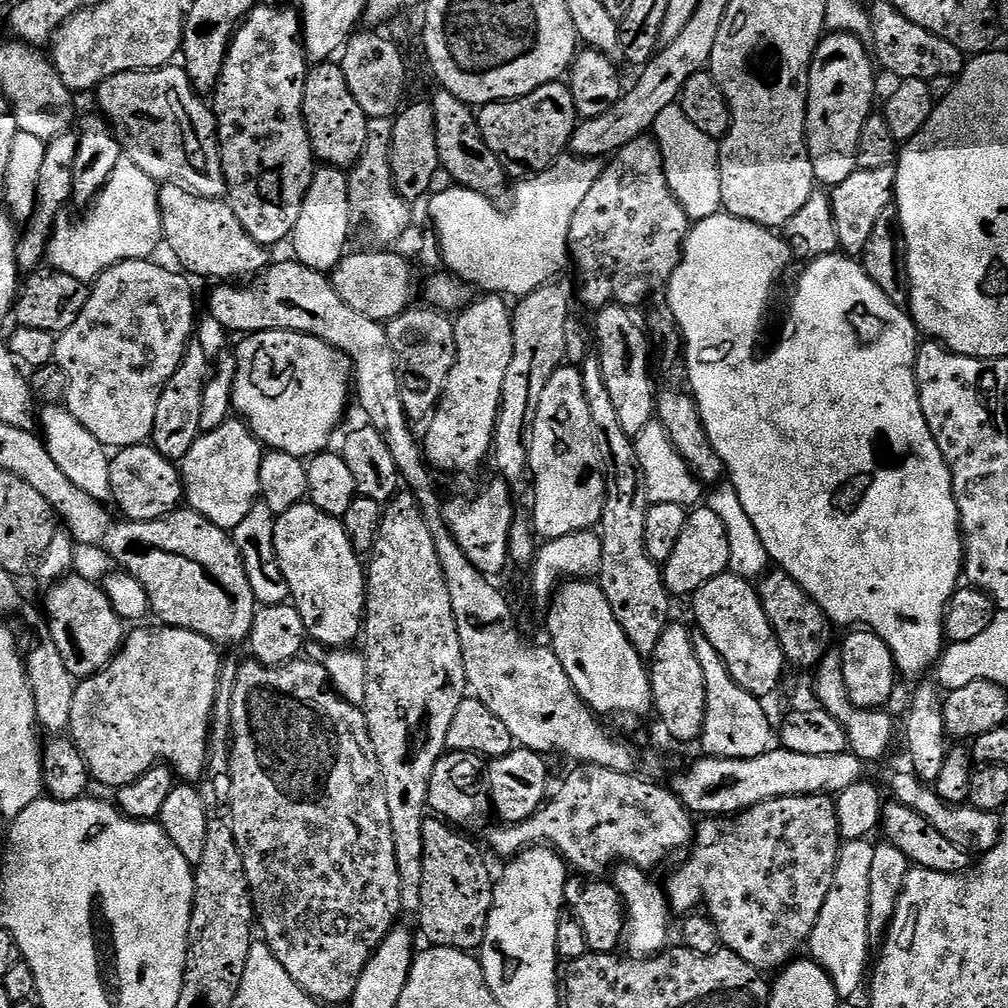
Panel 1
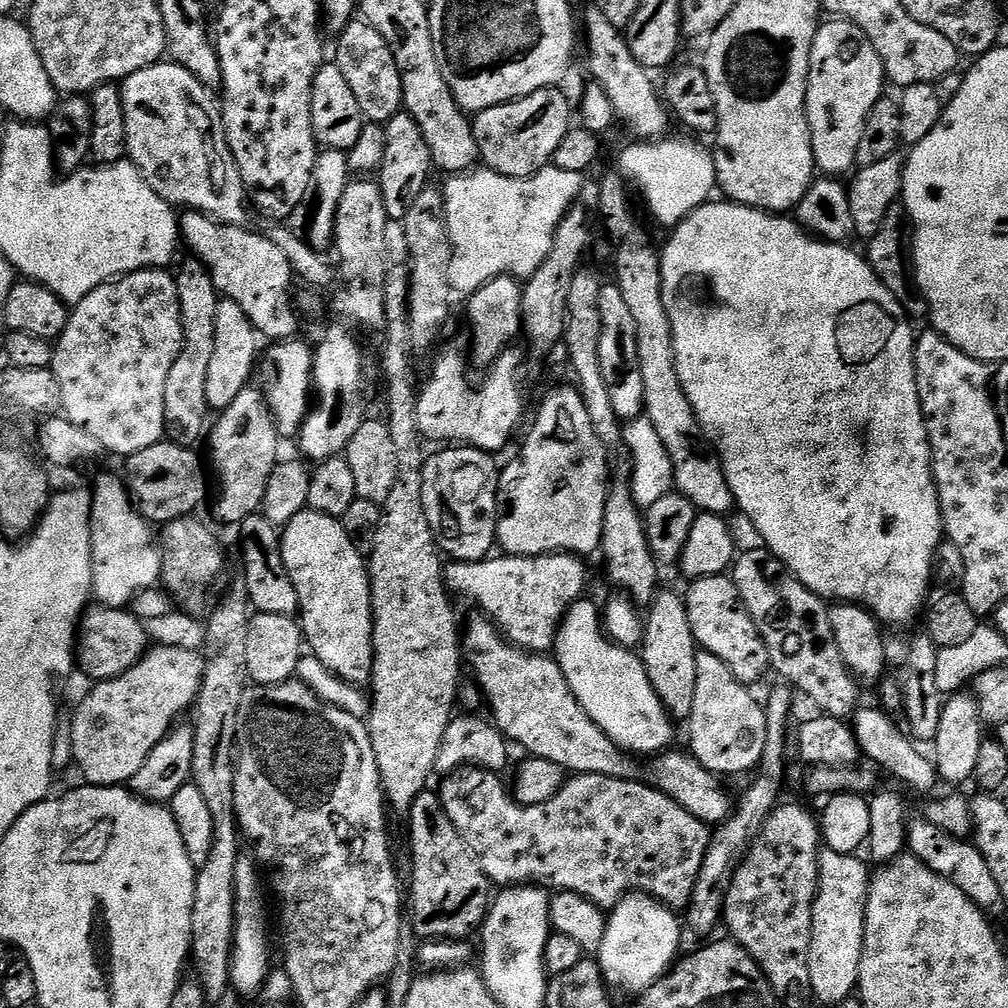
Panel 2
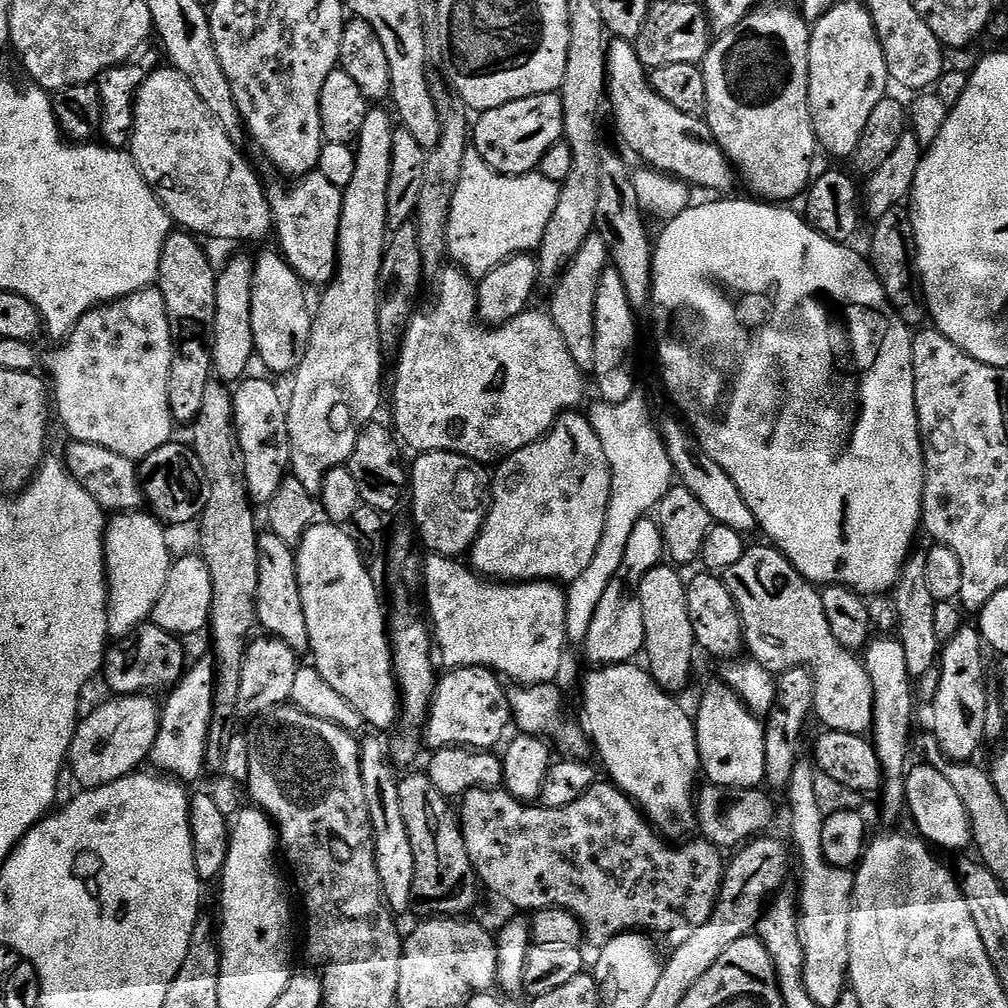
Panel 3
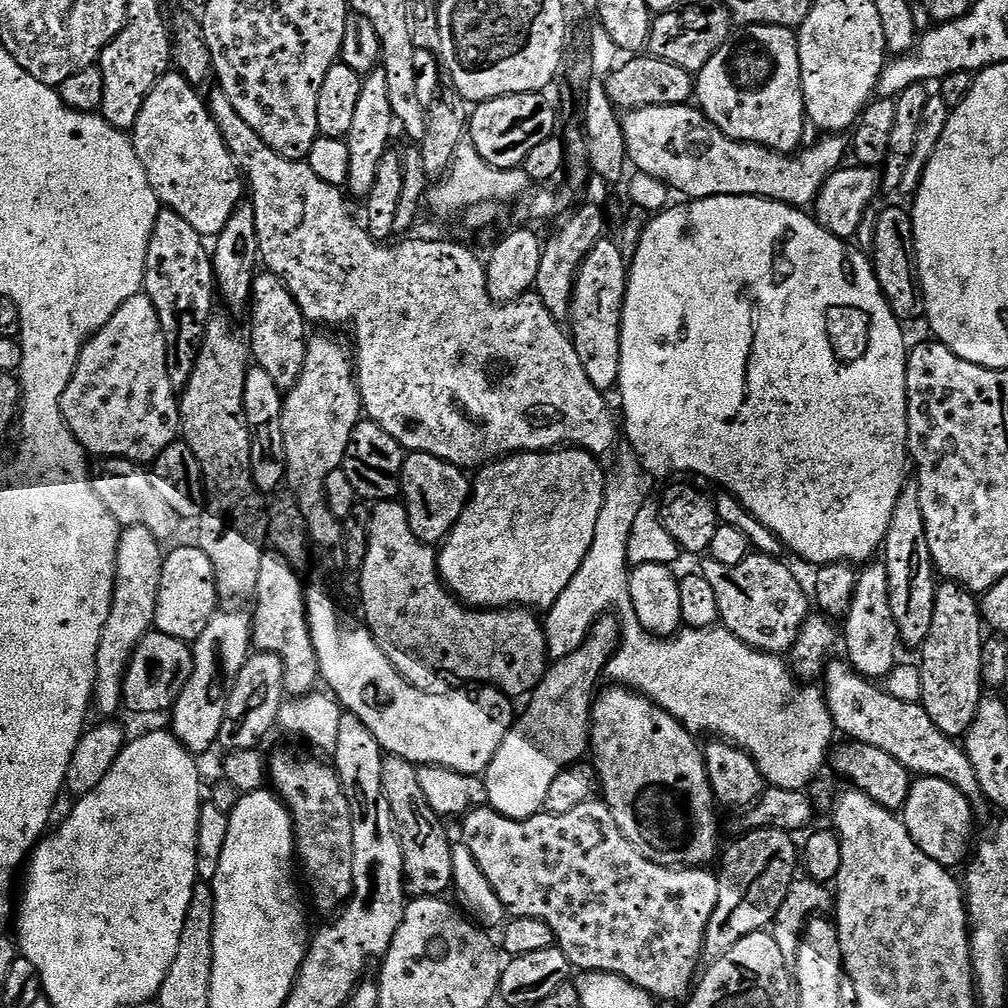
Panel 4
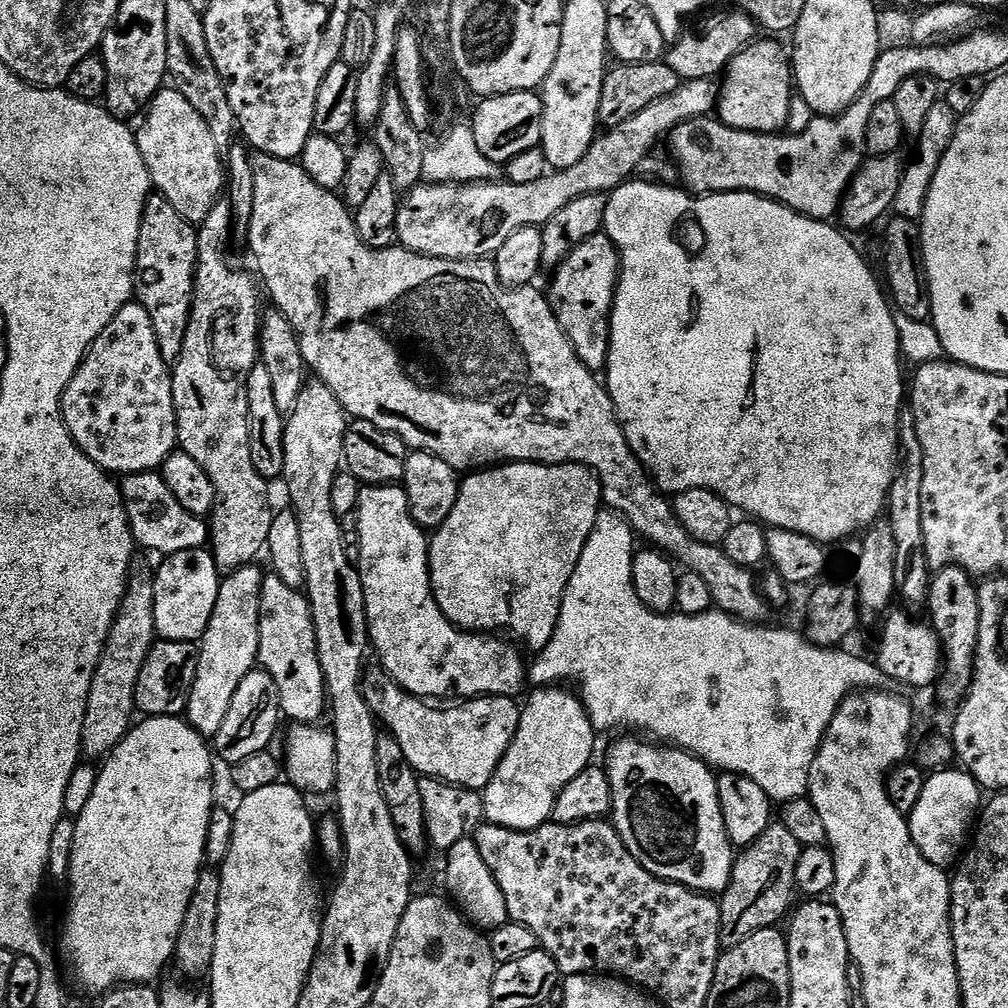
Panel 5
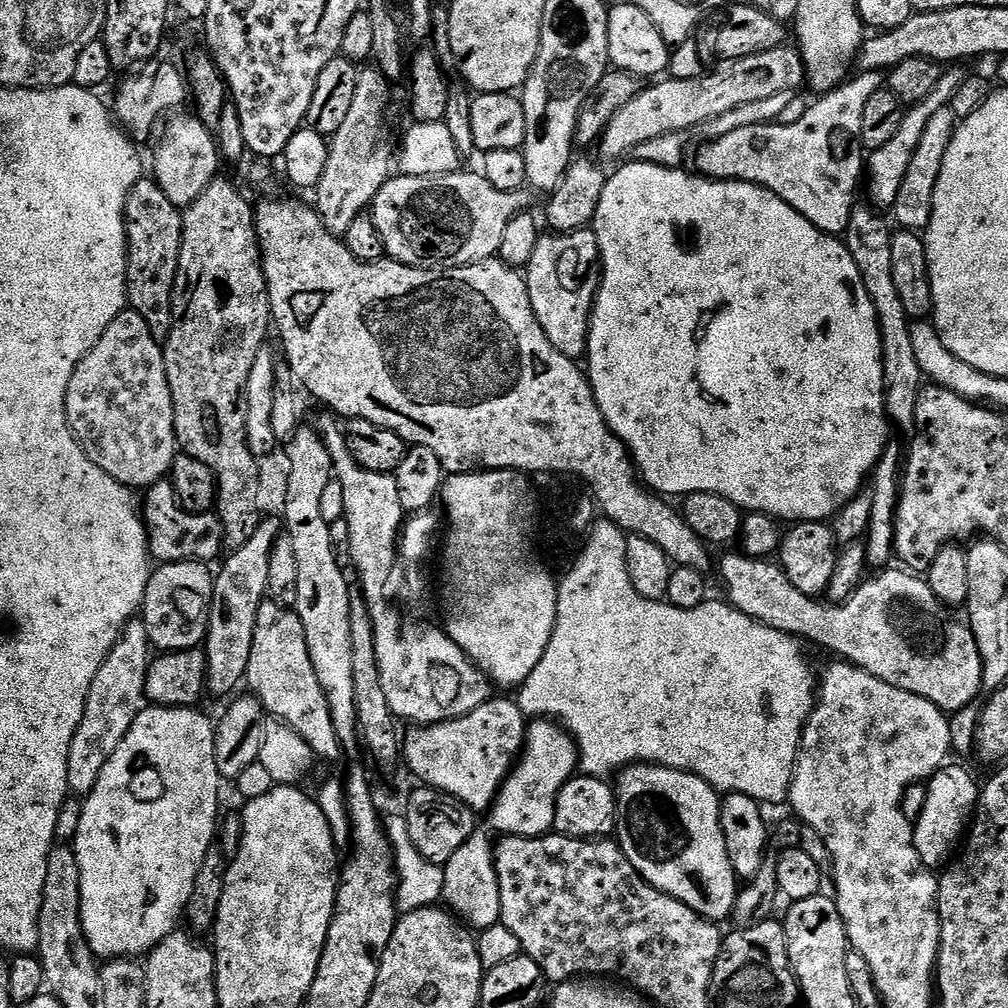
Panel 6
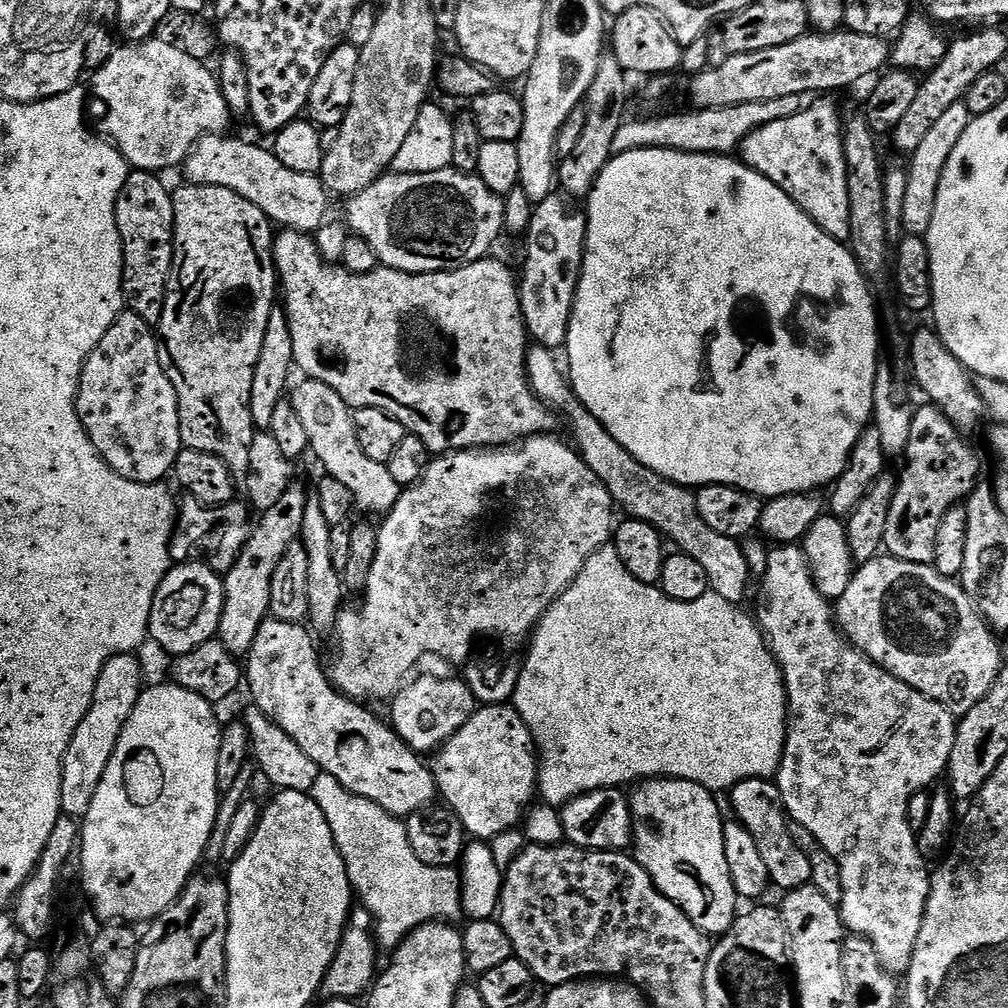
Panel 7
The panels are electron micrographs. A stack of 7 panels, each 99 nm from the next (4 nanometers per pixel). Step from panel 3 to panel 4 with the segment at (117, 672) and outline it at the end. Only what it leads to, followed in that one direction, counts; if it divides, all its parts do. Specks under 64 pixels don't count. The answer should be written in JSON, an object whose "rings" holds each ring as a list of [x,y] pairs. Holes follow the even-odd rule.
{"rings":[[[155,630],[148,632],[138,642],[124,679],[125,709],[132,712],[145,712],[152,716],[155,712],[171,713],[178,702],[178,694],[190,682],[192,673],[192,648],[189,641],[170,638],[170,634],[162,634]]]}

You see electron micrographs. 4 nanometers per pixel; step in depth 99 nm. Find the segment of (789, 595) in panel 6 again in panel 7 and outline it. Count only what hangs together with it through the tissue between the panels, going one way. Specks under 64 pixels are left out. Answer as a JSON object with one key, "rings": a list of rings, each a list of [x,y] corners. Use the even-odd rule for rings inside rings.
{"rings":[[[532,346],[528,349],[528,384],[532,393],[543,404],[555,410],[561,417],[568,419],[568,428],[572,431],[570,437],[580,457],[598,474],[598,478],[612,495],[613,505],[617,509],[624,508],[625,517],[641,520],[660,531],[665,541],[672,540],[679,551],[685,552],[694,562],[699,562],[706,569],[708,587],[718,594],[718,598],[726,598],[726,602],[737,606],[745,602],[744,595],[748,592],[748,560],[744,557],[741,541],[731,540],[722,534],[714,534],[706,522],[698,514],[696,492],[690,488],[683,488],[680,484],[670,482],[654,470],[642,466],[638,458],[634,458],[625,448],[618,446],[614,438],[599,424],[582,406],[582,402],[572,392],[568,383],[565,369],[556,361],[557,353],[551,348]],[[887,554],[875,556],[873,560],[859,565],[853,571],[850,586],[846,586],[846,594],[842,594],[842,598],[835,601],[834,619],[840,631],[847,636],[850,643],[859,652],[869,656],[882,670],[894,674],[894,678],[906,682],[906,686],[918,690],[918,694],[926,694],[926,698],[930,698],[934,702],[941,704],[946,711],[952,713],[957,718],[966,715],[970,710],[974,710],[974,706],[978,706],[978,702],[982,702],[982,698],[986,698],[986,694],[990,694],[990,690],[998,678],[1000,669],[1005,667],[1006,664],[1003,654],[1000,653],[1000,644],[996,641],[999,640],[997,633],[992,631],[991,626],[981,616],[980,611],[976,609],[974,602],[964,593],[964,589],[960,587],[959,583],[955,579],[944,577],[932,564],[902,562],[898,558]]]}

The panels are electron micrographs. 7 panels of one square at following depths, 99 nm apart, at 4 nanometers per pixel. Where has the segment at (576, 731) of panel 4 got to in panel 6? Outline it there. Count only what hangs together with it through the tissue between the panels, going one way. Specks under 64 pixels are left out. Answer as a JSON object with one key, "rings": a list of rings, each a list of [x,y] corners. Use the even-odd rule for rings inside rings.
{"rings":[[[547,718],[529,723],[518,763],[508,773],[495,802],[486,814],[487,829],[500,836],[540,837],[553,829],[557,796],[579,769],[579,747],[563,725]]]}

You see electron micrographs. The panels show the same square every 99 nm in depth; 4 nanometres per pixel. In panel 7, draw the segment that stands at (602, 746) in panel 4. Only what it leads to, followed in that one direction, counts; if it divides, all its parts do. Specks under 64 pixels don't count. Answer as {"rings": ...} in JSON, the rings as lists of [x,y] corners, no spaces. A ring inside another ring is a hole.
{"rings":[[[645,780],[637,783],[630,792],[632,806],[632,842],[634,858],[648,872],[656,889],[670,898],[709,938],[725,936],[738,915],[738,897],[726,866],[724,845],[725,817],[720,817],[717,797],[708,789],[685,780]]]}

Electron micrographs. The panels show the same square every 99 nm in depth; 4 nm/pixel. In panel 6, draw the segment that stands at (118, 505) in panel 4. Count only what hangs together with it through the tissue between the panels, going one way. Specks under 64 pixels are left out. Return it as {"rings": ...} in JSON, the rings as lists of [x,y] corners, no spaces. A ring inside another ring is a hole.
{"rings":[[[165,478],[160,480],[143,493],[142,515],[144,517],[144,524],[148,527],[148,546],[153,561],[160,564],[177,564],[187,560],[213,562],[212,560],[216,559],[216,561],[219,561],[221,559],[220,552],[223,553],[225,551],[224,527],[219,515],[212,512],[192,512],[189,508],[185,508],[174,490],[171,479]]]}

